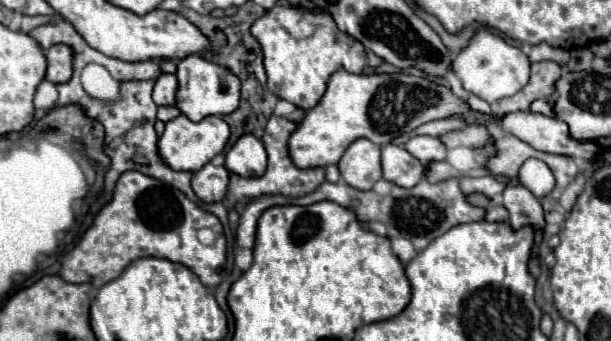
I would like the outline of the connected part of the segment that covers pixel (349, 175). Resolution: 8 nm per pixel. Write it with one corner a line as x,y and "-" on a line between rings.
356,139
342,155
338,169
348,185
360,191
370,191
382,177
380,147
370,139

